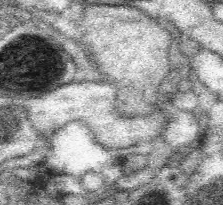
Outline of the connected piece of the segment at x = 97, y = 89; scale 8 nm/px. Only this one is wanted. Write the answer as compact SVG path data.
M70 82L64 84L52 92L44 92L38 96L24 96L26 102L22 106L26 108L30 124L40 132L42 144L50 144L50 138L64 128L70 122L84 122L90 126L90 132L98 144L104 148L128 148L136 142L150 142L154 140L160 130L164 128L168 114L150 110L146 116L122 116L116 110L116 86L110 82Z

